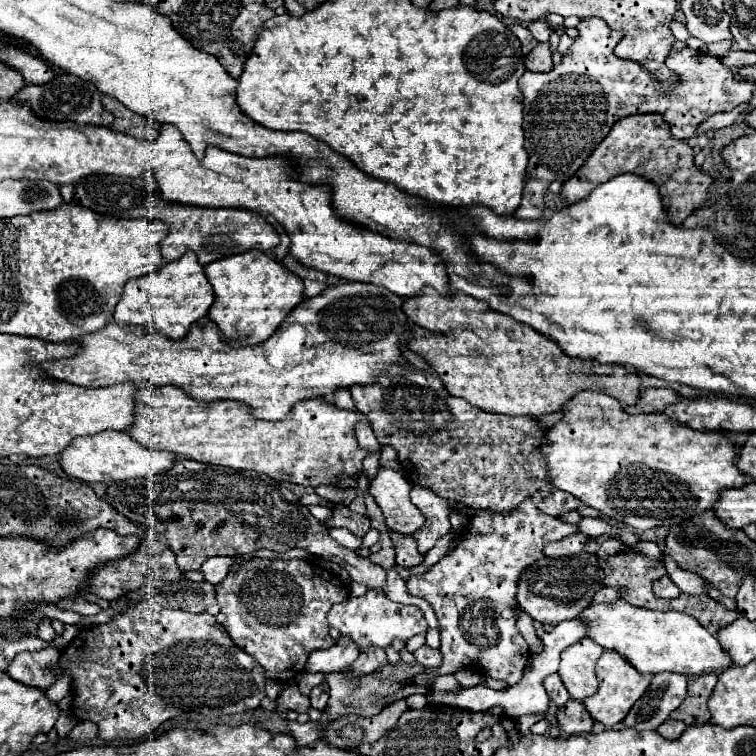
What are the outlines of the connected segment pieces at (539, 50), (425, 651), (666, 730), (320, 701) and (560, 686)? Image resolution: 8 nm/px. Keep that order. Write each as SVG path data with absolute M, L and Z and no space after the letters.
M537 44L531 54L525 58L525 66L527 70L531 72L549 72L553 68L553 62L551 62L551 50L549 50L549 44Z
M421 646L421 648L415 652L415 658L417 658L417 662L419 662L421 666L425 666L425 668L439 668L441 662L443 662L439 650L435 650L435 648L425 648L425 646Z
M667 720L667 722L663 722L663 726L659 726L657 732L659 732L663 738L667 738L667 740L675 740L675 738L679 738L679 736L683 734L685 728L687 728L685 722L679 722L679 720Z
M325 682L319 684L319 686L315 686L315 688L311 690L309 698L311 698L311 706L313 706L313 708L317 708L317 710L325 710L327 700L329 700L329 686L327 686Z
M557 672L551 674L549 678L545 678L543 686L545 686L549 698L551 698L557 706L563 706L563 704L569 700L569 692L565 690L565 684L563 684L563 680L561 680L561 676L559 676Z

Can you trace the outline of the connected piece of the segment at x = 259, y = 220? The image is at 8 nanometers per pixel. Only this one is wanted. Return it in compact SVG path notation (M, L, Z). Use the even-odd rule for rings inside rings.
M169 206L169 234L161 242L161 254L167 262L177 260L185 250L193 250L199 256L199 262L205 266L219 258L227 258L231 254L241 254L251 248L271 250L279 244L279 236L275 228L259 214L249 214L245 210L233 208L193 208L193 206Z

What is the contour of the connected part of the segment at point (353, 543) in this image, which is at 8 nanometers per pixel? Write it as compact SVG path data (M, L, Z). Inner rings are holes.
M331 528L329 534L333 536L333 540L337 540L341 546L345 546L349 550L357 550L361 546L361 538L353 536L347 528Z

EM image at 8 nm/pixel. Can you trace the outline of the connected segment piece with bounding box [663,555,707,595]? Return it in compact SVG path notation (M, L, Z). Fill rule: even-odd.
M663 556L665 568L671 580L683 593L690 595L701 595L707 593L705 581L693 572L683 570L669 556Z

